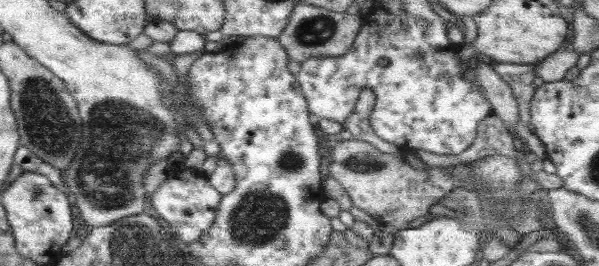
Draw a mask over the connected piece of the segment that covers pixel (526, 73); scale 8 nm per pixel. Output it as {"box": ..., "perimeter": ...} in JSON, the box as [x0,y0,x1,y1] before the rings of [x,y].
{"box":[493,62,537,127],"perimeter":[[[497,62],[493,68],[502,80],[508,84],[518,105],[518,114],[522,122],[530,127],[530,102],[537,88],[534,85],[534,65]]]}

